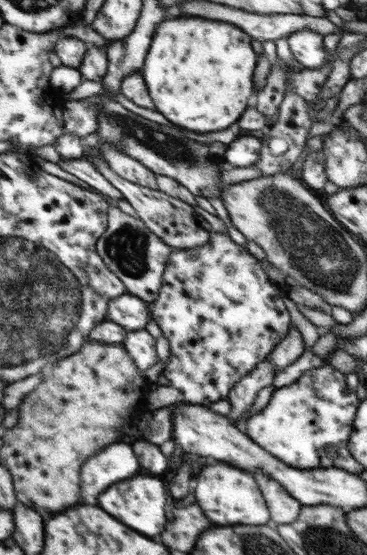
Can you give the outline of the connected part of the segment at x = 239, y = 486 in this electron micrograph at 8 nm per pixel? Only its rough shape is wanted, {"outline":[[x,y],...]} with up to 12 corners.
{"outline":[[226,463],[196,477],[196,503],[218,525],[264,525],[254,479]]}

